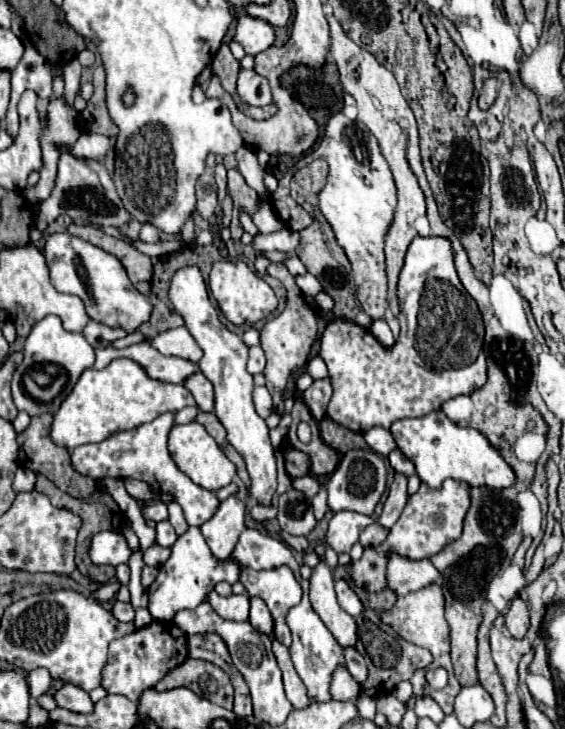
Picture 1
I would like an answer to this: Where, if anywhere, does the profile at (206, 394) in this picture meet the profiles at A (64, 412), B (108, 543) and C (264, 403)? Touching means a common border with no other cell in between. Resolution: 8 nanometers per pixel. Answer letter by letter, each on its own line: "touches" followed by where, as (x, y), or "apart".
A: touches (191, 394)
B: apart
C: apart

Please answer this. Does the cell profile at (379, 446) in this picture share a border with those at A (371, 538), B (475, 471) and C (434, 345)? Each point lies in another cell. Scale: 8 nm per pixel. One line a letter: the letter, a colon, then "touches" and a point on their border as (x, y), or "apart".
A: apart
B: touches (393, 438)
C: touches (376, 426)

